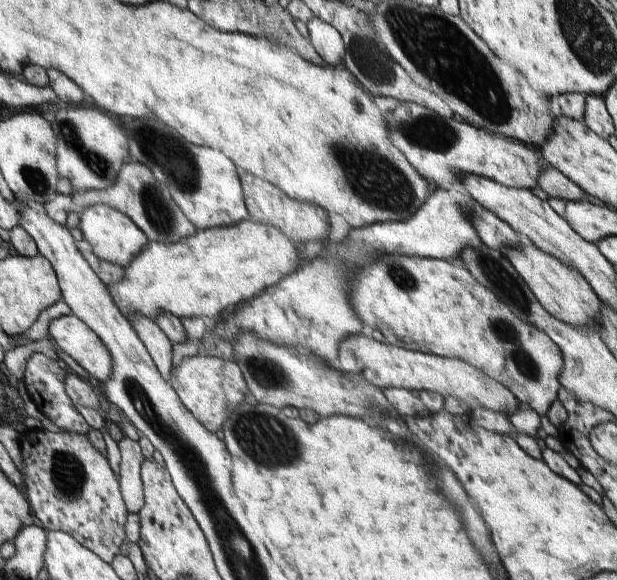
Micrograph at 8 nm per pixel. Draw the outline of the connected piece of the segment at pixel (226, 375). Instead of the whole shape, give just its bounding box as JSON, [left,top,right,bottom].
[169,352,249,432]

